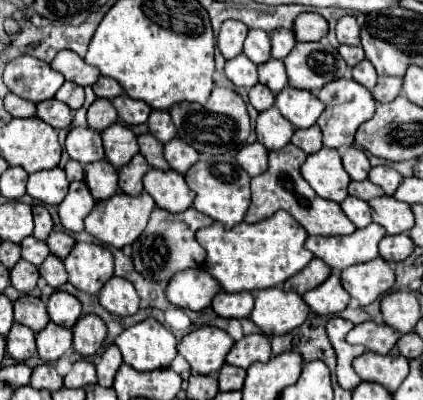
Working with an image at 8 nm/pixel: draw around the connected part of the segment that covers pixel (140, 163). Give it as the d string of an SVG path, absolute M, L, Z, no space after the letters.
M135 154L131 158L131 162L119 170L119 188L125 194L139 196L143 192L143 176L147 170L151 170L151 166L147 164L145 156Z

